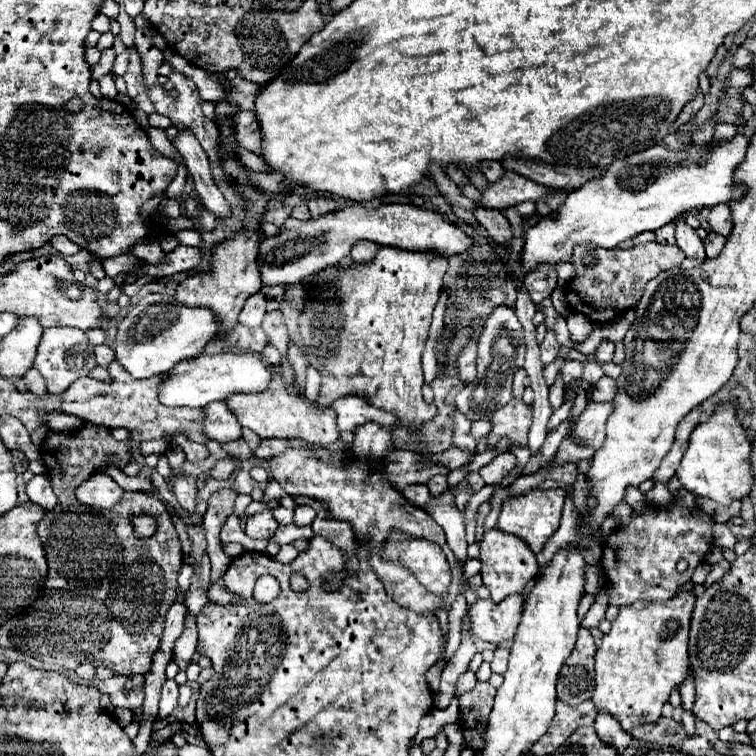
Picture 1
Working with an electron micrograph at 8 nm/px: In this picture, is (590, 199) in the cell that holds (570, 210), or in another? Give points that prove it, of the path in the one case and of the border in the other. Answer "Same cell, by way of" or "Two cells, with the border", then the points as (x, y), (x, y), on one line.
Same cell, by way of (580, 207)

